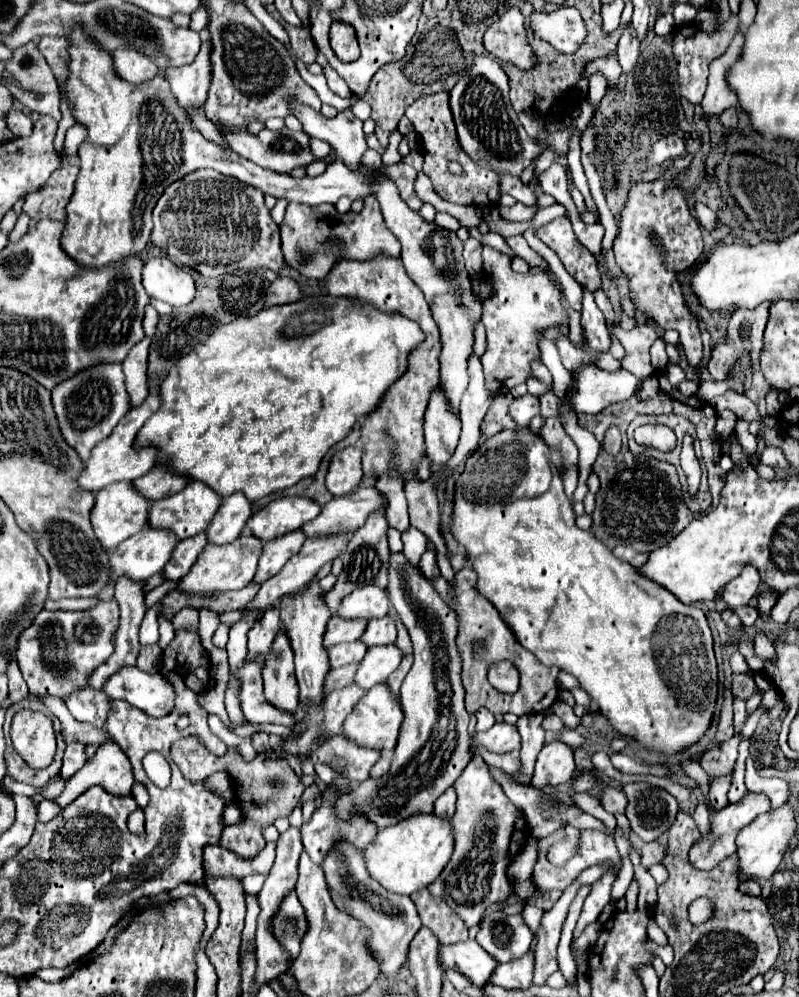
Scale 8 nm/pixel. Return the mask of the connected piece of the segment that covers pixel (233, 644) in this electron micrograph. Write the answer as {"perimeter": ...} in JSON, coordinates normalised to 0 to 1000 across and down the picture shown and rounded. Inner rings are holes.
{"perimeter":[[[300,622],[288,630],[288,642],[285,642],[285,660],[288,660],[288,672],[290,676],[298,680],[300,684],[300,710],[308,718],[310,724],[345,724],[345,726],[355,726],[355,728],[368,728],[370,722],[365,716],[350,714],[345,710],[340,710],[333,702],[330,702],[330,694],[328,694],[328,676],[325,676],[325,668],[320,664],[308,664],[308,636],[313,632],[313,626]]]}

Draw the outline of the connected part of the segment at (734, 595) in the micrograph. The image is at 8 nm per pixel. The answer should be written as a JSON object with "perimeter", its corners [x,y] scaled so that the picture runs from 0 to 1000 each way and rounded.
{"perimeter":[[[936,566],[936,568],[929,572],[929,576],[926,576],[921,582],[911,584],[911,586],[906,588],[906,592],[904,592],[904,602],[909,604],[911,610],[916,610],[916,612],[929,620],[931,628],[941,628],[944,622],[946,622],[946,618],[949,618],[949,616],[944,616],[944,614],[939,612],[939,608],[936,608],[936,604],[939,604],[939,600],[941,600],[939,588],[949,588],[949,586],[951,586],[949,572],[946,572],[941,566]]]}

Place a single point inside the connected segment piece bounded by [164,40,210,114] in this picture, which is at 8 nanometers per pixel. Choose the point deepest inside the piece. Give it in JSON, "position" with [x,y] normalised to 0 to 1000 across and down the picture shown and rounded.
{"position":[238,84]}

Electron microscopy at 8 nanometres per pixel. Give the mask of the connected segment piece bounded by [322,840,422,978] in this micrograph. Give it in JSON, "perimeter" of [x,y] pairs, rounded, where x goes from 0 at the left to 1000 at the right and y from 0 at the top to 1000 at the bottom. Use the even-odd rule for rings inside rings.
{"perimeter":[[[423,843],[423,847],[418,847],[413,859],[408,859],[408,865],[403,865],[403,873],[421,911],[436,919],[443,919],[463,933],[463,941],[458,943],[461,953],[473,963],[476,973],[483,979],[496,981],[496,975],[511,965],[511,947],[528,929],[513,899],[491,897],[466,883],[458,875],[453,857],[441,847],[433,847],[433,843]]]}

